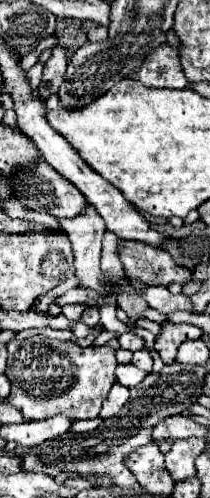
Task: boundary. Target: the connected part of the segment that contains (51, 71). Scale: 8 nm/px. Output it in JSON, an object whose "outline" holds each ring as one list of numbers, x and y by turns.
{"outline":[[56,44,52,48,50,60,44,64,44,74,42,74,42,82,40,82,40,96,44,100,50,94,58,92,58,88,60,88,60,84,64,80,66,68,68,68,68,54,60,44]]}

